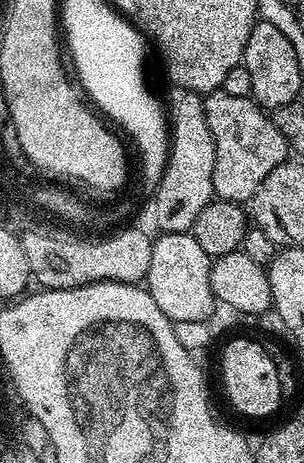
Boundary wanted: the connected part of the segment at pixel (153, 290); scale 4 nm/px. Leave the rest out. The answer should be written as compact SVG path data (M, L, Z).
M192 232L161 233L151 247L151 267L147 288L159 311L175 321L209 321L215 298L211 287L211 259L199 247Z

